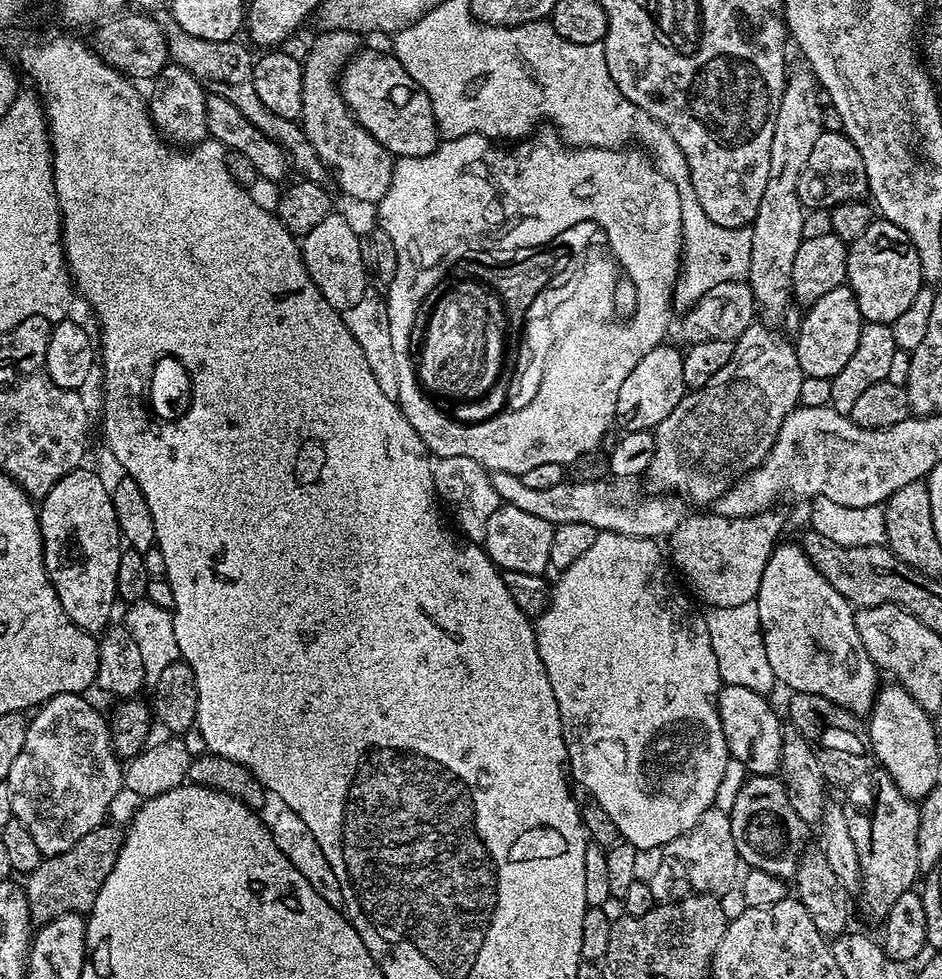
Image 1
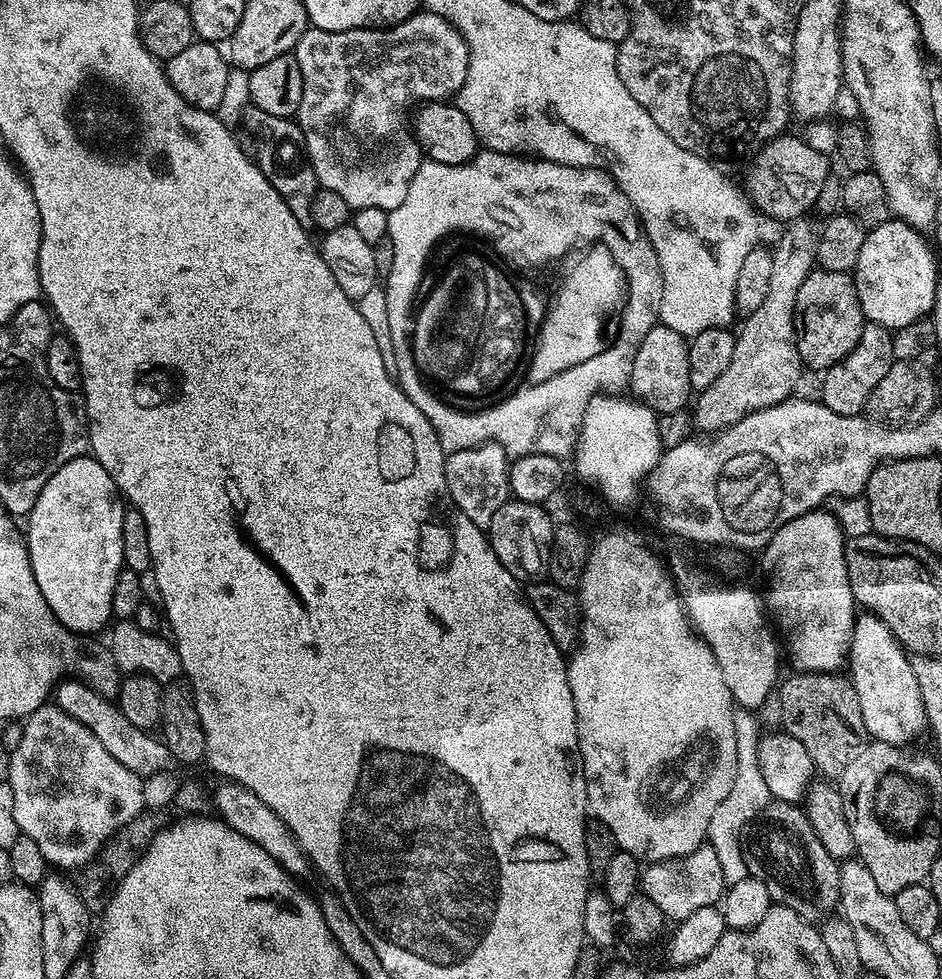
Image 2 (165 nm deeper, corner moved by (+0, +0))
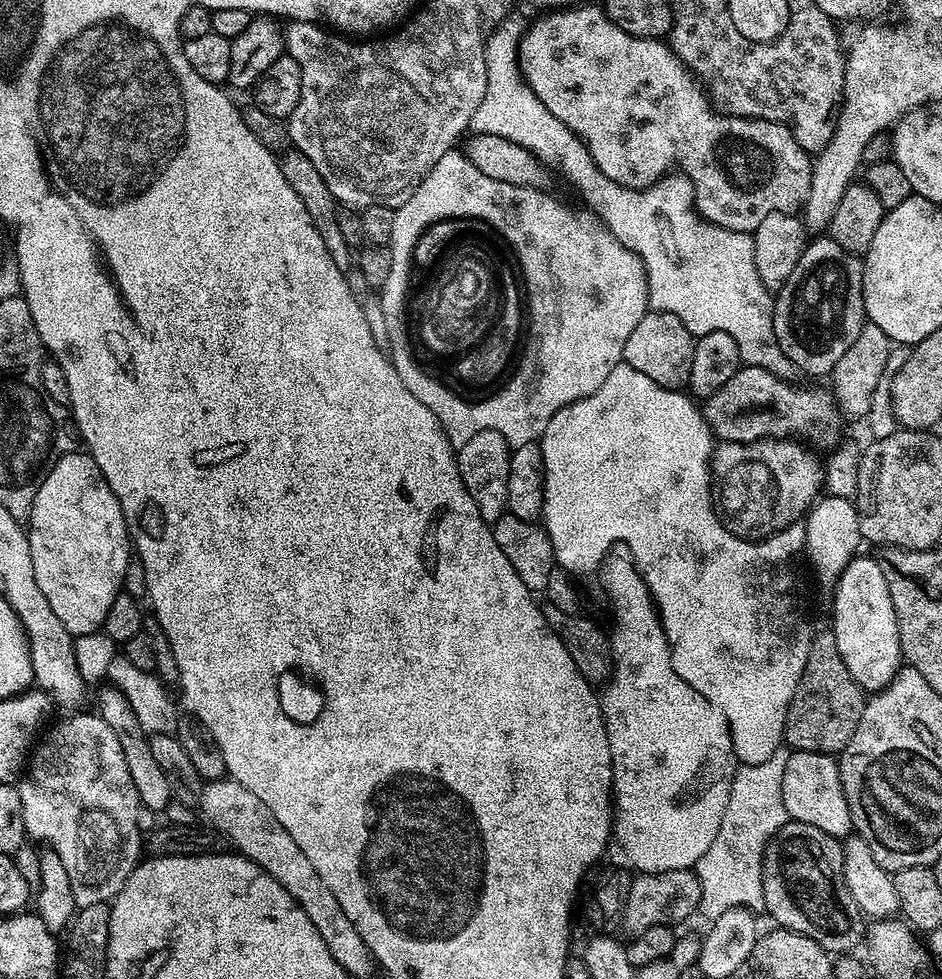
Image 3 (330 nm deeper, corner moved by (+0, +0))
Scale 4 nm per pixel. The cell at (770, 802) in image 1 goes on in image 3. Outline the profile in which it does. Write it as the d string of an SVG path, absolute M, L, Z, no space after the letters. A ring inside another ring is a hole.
M795 822L783 824L764 851L764 912L772 915L779 927L814 938L829 954L851 953L851 948L861 947L866 940L865 914L846 890L843 853L837 837Z

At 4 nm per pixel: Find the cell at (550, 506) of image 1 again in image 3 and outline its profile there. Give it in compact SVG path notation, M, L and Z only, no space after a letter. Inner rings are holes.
M792 438L786 440L755 440L749 444L739 444L738 442L717 443L712 449L712 498L716 506L716 512L720 515L720 520L726 526L726 530L730 530L735 536L741 536L744 540L757 541L764 539L765 536L771 536L773 532L780 531L787 524L799 521L809 511L813 501L817 499L818 493L816 491L821 491L822 488L822 464L819 459L816 461L815 455L817 456L817 453L811 447L805 446Z

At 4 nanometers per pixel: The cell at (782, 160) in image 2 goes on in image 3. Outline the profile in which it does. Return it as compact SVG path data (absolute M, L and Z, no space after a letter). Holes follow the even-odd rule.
M599 3L580 4L577 8L565 6L540 14L533 24L527 25L524 35L520 38L518 59L520 72L523 74L525 82L530 86L530 90L534 90L534 94L540 99L542 106L546 106L546 110L550 110L550 114L554 114L554 118L558 118L558 122L566 125L587 146L590 158L594 158L598 170L602 170L602 174L606 174L606 178L618 182L623 188L650 188L653 184L657 184L665 174L679 170L688 177L692 184L692 199L701 220L709 224L716 224L726 230L751 233L756 231L758 222L762 222L762 218L775 212L795 209L795 204L796 207L803 205L804 200L808 197L813 161L810 159L809 153L805 152L804 147L796 141L795 132L787 124L779 124L773 120L751 120L745 116L721 114L708 99L708 93L705 92L703 84L692 75L691 68L688 68L673 54L671 47L663 39L647 40L626 34L626 30L618 30L618 26L614 26L614 22L610 22L610 18L604 13L604 9Z

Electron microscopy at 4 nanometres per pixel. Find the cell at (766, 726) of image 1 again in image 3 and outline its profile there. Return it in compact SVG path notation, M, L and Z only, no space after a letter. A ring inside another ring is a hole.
M793 751L786 762L786 774L782 774L782 802L788 811L789 821L814 826L828 836L844 838L853 831L850 818L850 806L846 802L846 794L842 790L840 765L835 755L827 756L821 752Z

